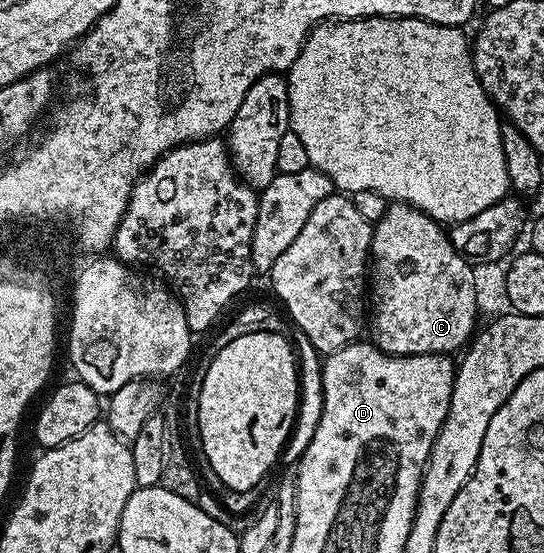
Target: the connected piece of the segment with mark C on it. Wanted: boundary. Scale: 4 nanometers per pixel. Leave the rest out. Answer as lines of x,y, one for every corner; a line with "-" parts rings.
390,203
387,206
382,218
373,222
374,234
370,240
373,344
396,357
425,353
457,354
471,340
476,329
478,285
474,282
475,266
461,257
456,247
452,247
449,232
424,211
405,203

